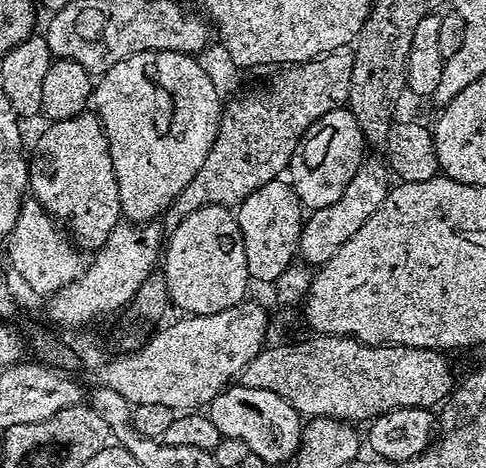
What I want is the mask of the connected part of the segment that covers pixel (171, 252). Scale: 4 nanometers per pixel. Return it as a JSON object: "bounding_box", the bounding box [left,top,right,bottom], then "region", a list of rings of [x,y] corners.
{"bounding_box":[164,205,252,315],"region":[[[208,205],[186,217],[175,231],[169,232],[164,274],[169,302],[186,315],[211,315],[239,306],[247,298],[246,286],[251,286],[252,280],[237,214],[229,207]]]}

